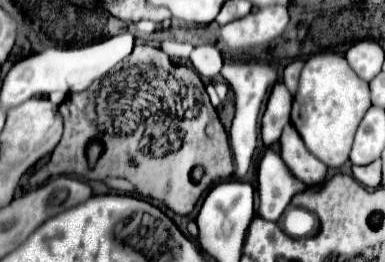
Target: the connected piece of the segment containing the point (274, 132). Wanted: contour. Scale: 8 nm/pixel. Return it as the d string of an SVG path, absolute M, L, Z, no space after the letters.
M276 83L272 87L272 93L262 117L262 139L266 147L274 145L280 139L284 125L290 121L290 109L292 109L290 91L286 89L284 83Z

